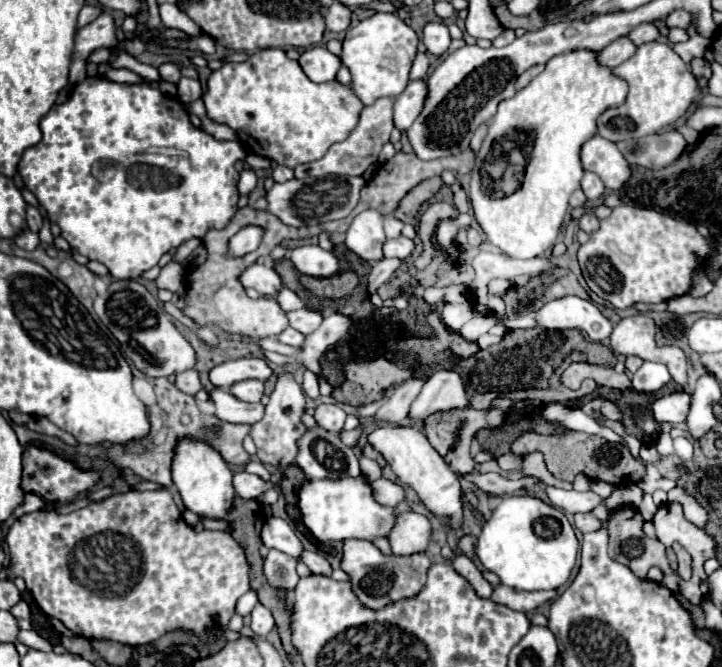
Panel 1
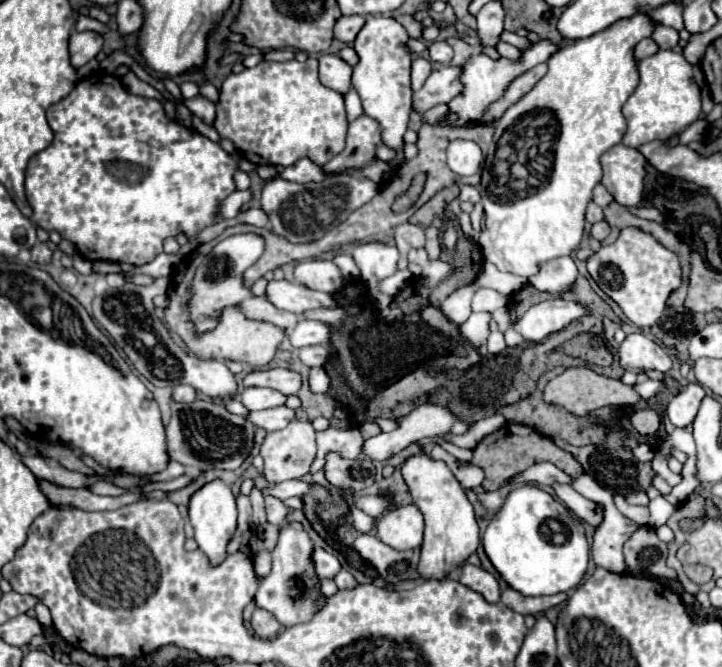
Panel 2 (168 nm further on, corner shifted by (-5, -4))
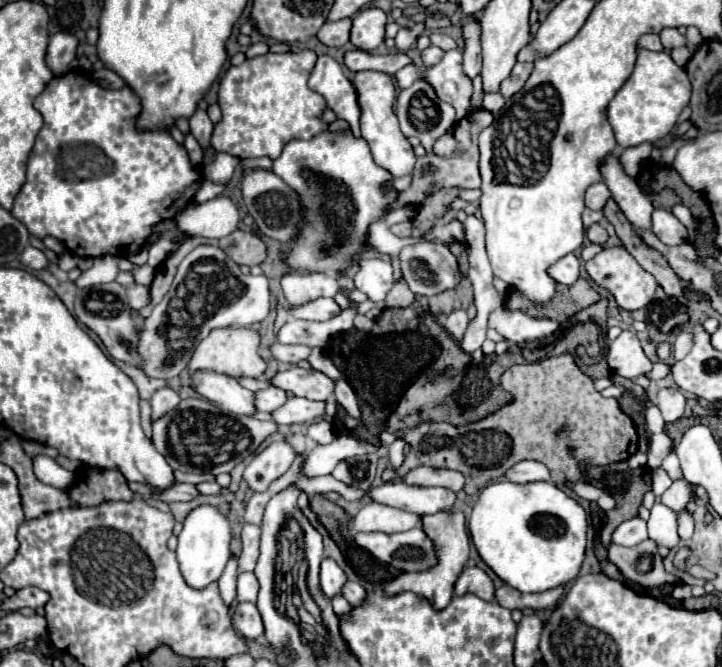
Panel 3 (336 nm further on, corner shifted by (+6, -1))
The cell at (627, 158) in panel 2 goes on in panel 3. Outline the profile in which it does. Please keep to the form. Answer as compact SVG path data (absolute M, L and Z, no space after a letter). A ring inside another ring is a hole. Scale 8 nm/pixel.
M612 155L600 165L604 183L608 185L614 201L626 215L626 219L632 223L636 229L650 229L652 227L652 211L654 205L650 199L640 191L636 181L632 181L624 169L620 169L618 157Z

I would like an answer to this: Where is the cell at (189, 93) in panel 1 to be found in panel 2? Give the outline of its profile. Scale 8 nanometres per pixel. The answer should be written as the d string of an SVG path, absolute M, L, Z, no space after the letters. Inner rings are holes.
M195 96L195 98L191 98L191 100L185 100L185 106L197 116L197 118L201 118L203 122L207 122L207 124L213 124L213 120L215 120L215 104L211 102L211 100L207 100L205 96Z

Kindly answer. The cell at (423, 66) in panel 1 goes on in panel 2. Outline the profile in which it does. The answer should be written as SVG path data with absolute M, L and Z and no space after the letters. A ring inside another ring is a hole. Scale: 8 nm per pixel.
M421 56L413 60L413 66L411 66L411 86L413 86L413 90L419 90L425 84L425 80L431 74L431 70L433 68L431 68L429 60L425 60Z

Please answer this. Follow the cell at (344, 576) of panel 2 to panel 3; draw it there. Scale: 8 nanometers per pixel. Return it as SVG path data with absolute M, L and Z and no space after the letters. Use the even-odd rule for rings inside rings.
M348 581L348 585L344 585L344 599L354 607L360 607L366 601L366 595L368 595L366 589L362 585L358 585L358 583Z

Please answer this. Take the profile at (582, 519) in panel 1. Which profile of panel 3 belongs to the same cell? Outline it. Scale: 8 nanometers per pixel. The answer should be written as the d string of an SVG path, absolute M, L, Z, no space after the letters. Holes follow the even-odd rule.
M634 517L630 521L624 521L612 535L614 543L618 545L626 545L626 547L634 547L638 543L642 543L644 539L648 539L646 533L646 521L640 517Z

